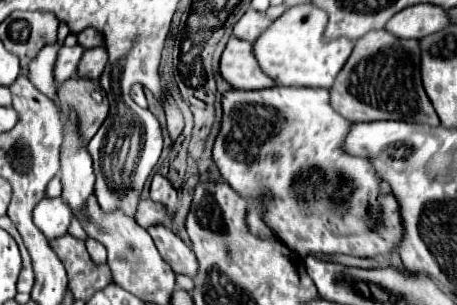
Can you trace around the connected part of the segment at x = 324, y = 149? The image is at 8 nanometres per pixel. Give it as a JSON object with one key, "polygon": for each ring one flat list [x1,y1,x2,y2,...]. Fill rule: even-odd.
{"polygon":[[274,86,254,92,228,90,222,94,222,126,212,146,212,160,222,178,244,198,252,200,262,188,272,192,272,200,264,204,264,220,278,238,302,258,310,252,340,252,358,258,388,256,402,238,398,202,392,194,380,194,380,178,374,174,368,160,346,154,344,136,348,130,350,122,332,110,328,90,296,86],[340,176,350,176,356,188,348,194,344,204,334,206,330,198,338,196]]}

